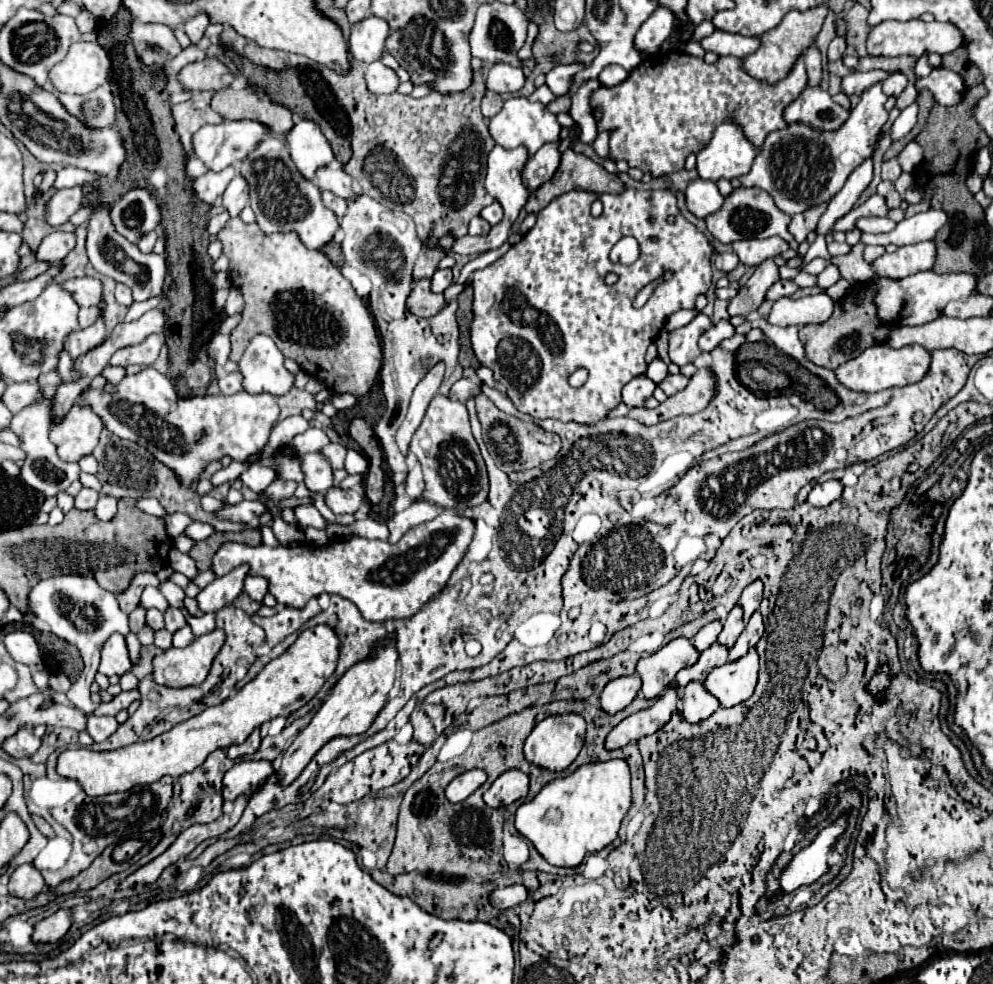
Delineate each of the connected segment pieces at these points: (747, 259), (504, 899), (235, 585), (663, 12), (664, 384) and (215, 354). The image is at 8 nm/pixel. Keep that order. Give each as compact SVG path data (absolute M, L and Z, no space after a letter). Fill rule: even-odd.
M767 237L767 239L743 239L733 243L733 251L739 255L741 263L747 267L755 267L765 259L771 259L789 249L789 243L781 237Z
M509 885L509 887L499 887L489 895L489 903L497 909L511 909L527 899L527 891L523 885Z
M241 565L233 571L229 571L225 577L217 577L215 581L211 581L195 597L197 607L201 611L217 611L221 607L227 607L243 591L243 579L247 577L247 571L249 571L249 567Z
M659 7L637 31L635 49L645 55L657 53L671 33L673 33L673 13L667 7Z
M677 373L677 375L667 375L667 377L659 383L659 389L663 389L667 395L675 395L675 393L681 391L687 383L689 383L689 379L687 379L685 375L681 375L681 373Z
M217 333L211 341L209 341L209 357L217 363L217 365L225 365L225 361L229 359L231 350L231 343L229 335L223 335L223 333Z

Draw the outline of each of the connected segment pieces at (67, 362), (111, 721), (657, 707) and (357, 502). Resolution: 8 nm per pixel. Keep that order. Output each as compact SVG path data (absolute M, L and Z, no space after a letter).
M63 349L61 355L59 355L57 371L59 371L59 375L61 375L63 381L73 381L73 379L79 377L79 373L73 373L73 359L71 359L71 355L69 355L65 349Z
M95 715L87 717L87 733L91 735L93 741L105 741L109 735L117 731L117 727L119 723L115 721L115 717L95 717Z
M669 687L663 695L657 697L657 701L651 707L641 709L623 719L619 725L615 725L613 731L607 735L605 747L619 749L625 747L629 741L637 741L645 735L657 733L661 727L665 727L665 723L669 723L673 711L677 709L679 699L681 699L679 691Z
M331 487L325 495L325 503L335 515L345 515L345 513L353 515L361 507L363 501L365 501L365 497L355 489L345 491L339 487Z

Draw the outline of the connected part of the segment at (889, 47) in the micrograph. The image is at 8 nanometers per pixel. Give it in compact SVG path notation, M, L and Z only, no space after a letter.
M921 19L915 21L883 21L875 27L871 27L869 37L867 37L867 53L871 57L899 57L899 55L923 55L923 53L937 53L937 55L945 55L955 51L957 47L963 45L963 35L961 31L953 25L953 23L939 23L939 21L931 21L925 23Z

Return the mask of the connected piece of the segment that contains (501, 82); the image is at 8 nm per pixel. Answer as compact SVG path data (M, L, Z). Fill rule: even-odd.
M495 63L487 73L487 89L499 95L515 93L523 87L523 83L525 83L523 69L507 63Z

